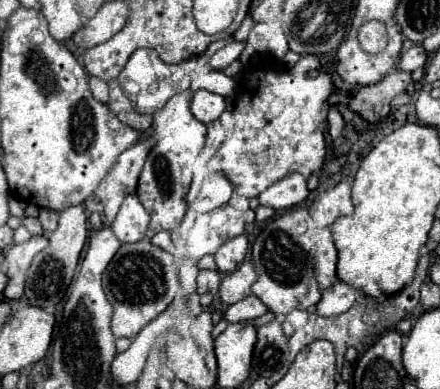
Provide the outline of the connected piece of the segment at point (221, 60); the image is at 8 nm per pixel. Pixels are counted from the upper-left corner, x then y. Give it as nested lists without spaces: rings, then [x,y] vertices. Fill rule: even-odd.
[[[232,42],[228,46],[224,46],[222,50],[218,50],[212,58],[210,58],[210,66],[212,70],[224,70],[228,68],[228,64],[232,64],[234,60],[238,60],[240,52],[246,48],[246,42]]]

